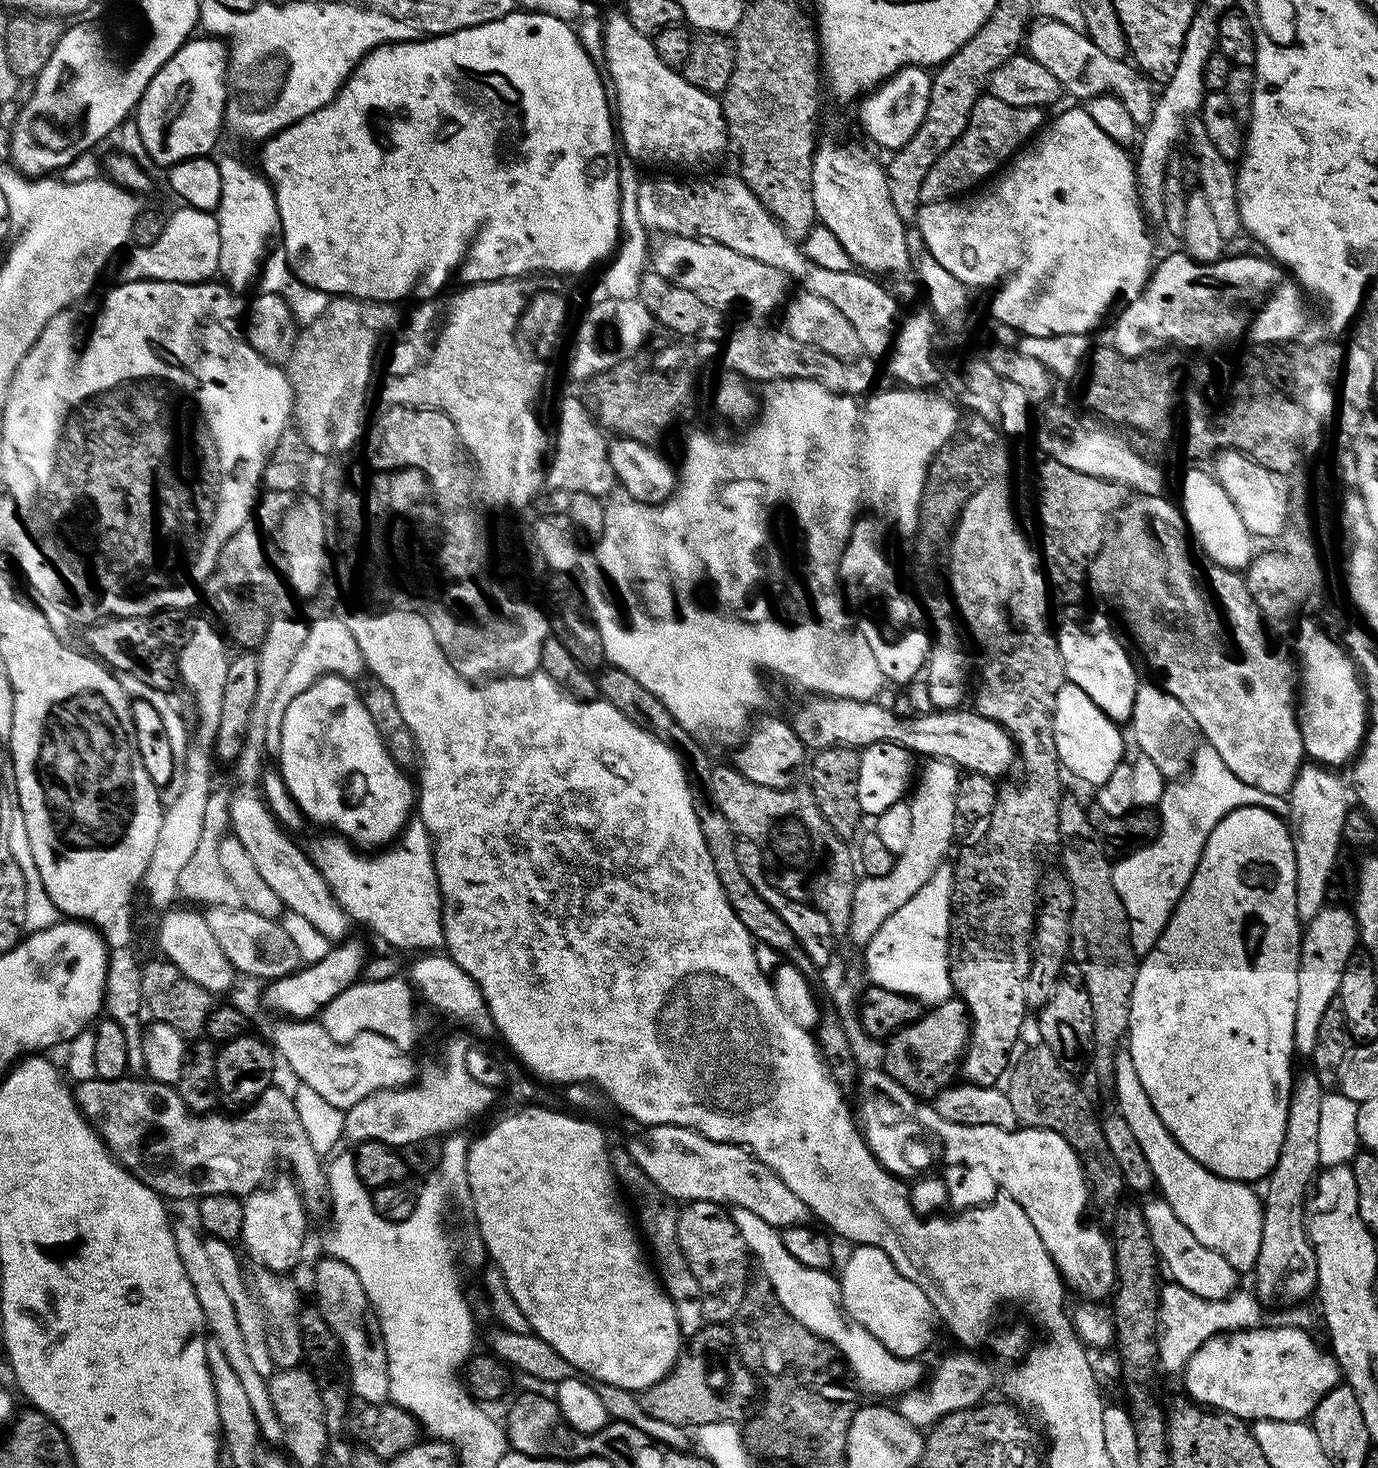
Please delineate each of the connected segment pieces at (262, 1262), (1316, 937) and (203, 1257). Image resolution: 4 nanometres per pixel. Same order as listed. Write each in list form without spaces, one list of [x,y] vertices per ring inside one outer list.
[[[274,1180],[243,1197],[244,1213],[240,1240],[245,1250],[257,1260],[260,1268],[288,1274],[293,1271],[291,1268],[299,1262],[300,1255],[304,1252],[304,1235],[308,1232],[309,1217],[299,1191],[289,1181],[288,1185],[284,1180]]]
[[[1325,906],[1303,929],[1300,937],[1300,961],[1298,962],[1298,998],[1294,1010],[1294,1046],[1297,1053],[1310,1054],[1314,1050],[1318,1042],[1318,1026],[1322,1026],[1322,1014],[1326,1014],[1326,1010],[1334,1003],[1334,997],[1340,990],[1342,970],[1346,970],[1346,962],[1352,957],[1352,953],[1357,951],[1357,948],[1356,918],[1347,907],[1344,909]]]
[[[179,1223],[173,1227],[172,1233],[174,1242],[178,1246],[178,1258],[182,1258],[186,1278],[190,1278],[190,1286],[194,1288],[194,1294],[198,1298],[198,1306],[202,1306],[207,1331],[222,1346],[227,1361],[238,1374],[239,1381],[242,1382],[243,1389],[250,1398],[250,1407],[254,1412],[254,1418],[257,1419],[261,1437],[267,1443],[269,1440],[270,1443],[279,1445],[283,1441],[284,1431],[278,1422],[278,1414],[274,1414],[274,1402],[270,1402],[267,1379],[262,1374],[258,1374],[258,1370],[254,1370],[254,1362],[250,1362],[250,1350],[246,1350],[246,1338],[242,1338],[242,1330],[238,1326],[238,1314],[234,1314],[234,1302],[230,1302],[226,1290],[222,1287],[222,1281],[218,1279],[218,1273],[214,1270],[214,1262],[210,1262],[210,1257],[206,1254],[205,1237],[195,1227],[193,1228],[188,1224]]]

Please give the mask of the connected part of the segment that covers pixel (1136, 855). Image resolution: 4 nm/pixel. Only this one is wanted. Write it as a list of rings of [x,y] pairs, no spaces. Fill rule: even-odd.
[[[1206,742],[1193,753],[1189,772],[1165,783],[1158,805],[1156,839],[1117,859],[1112,869],[1114,890],[1118,890],[1118,898],[1122,898],[1122,906],[1128,915],[1128,934],[1137,953],[1149,952],[1158,942],[1162,930],[1166,930],[1166,922],[1170,922],[1172,912],[1198,866],[1210,830],[1214,830],[1226,814],[1241,806],[1269,808],[1281,818],[1288,814],[1288,801],[1284,796],[1266,794],[1242,782],[1242,778],[1233,774],[1226,762],[1218,758],[1218,750]]]

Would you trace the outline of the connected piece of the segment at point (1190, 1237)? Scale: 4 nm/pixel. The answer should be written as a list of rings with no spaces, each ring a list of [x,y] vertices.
[[[1163,1198],[1155,1199],[1143,1202],[1142,1209],[1154,1250],[1157,1251],[1163,1267],[1165,1269],[1168,1267],[1168,1272],[1172,1275],[1169,1277],[1175,1284],[1185,1287],[1199,1298],[1210,1300],[1228,1298],[1237,1287],[1236,1269],[1230,1266],[1230,1262],[1226,1262],[1226,1258],[1222,1258],[1222,1254],[1218,1254],[1218,1250],[1202,1246],[1202,1242],[1198,1242],[1198,1238],[1194,1238],[1194,1234],[1190,1234],[1190,1230],[1186,1230],[1182,1222],[1178,1222],[1174,1210],[1170,1210],[1170,1206]]]

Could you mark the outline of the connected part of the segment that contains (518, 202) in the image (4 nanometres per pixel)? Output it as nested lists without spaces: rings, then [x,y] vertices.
[[[517,10],[501,20],[466,30],[458,30],[445,36],[428,36],[401,44],[383,44],[360,61],[360,64],[348,76],[345,84],[338,90],[338,94],[330,103],[322,106],[322,110],[314,110],[314,114],[306,114],[306,118],[294,122],[289,128],[279,132],[277,136],[263,141],[261,148],[264,149],[260,152],[261,169],[259,168],[259,171],[263,178],[274,186],[276,205],[280,215],[280,234],[283,237],[284,249],[288,255],[288,265],[292,267],[292,273],[302,282],[329,293],[333,297],[355,296],[358,300],[404,302],[407,296],[412,296],[417,292],[417,297],[420,300],[430,300],[439,297],[449,287],[447,284],[455,276],[460,279],[461,285],[481,284],[487,280],[506,280],[514,276],[540,273],[567,274],[569,277],[580,276],[583,272],[590,271],[599,260],[601,262],[607,261],[615,253],[616,245],[620,239],[620,165],[618,155],[616,156],[618,132],[614,127],[613,109],[610,107],[610,101],[606,98],[606,80],[597,62],[592,60],[586,49],[583,48],[583,44],[577,36],[577,29],[571,23],[548,16],[545,12]]]

